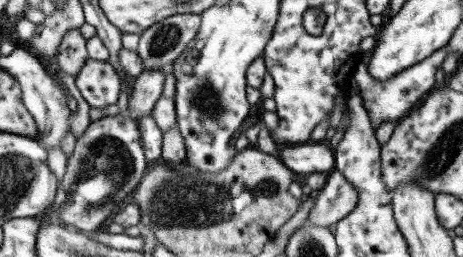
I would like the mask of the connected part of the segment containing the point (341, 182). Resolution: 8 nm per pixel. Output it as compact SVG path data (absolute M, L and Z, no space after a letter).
M333 170L327 174L324 186L315 198L314 207L303 225L332 228L338 219L344 218L355 207L357 190Z

